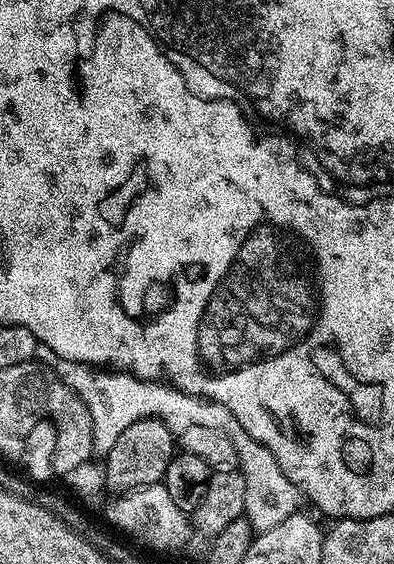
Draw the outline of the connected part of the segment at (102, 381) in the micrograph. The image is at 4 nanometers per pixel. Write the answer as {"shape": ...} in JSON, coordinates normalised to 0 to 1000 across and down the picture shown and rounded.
{"shape":[[[96,610],[89,633],[104,645],[140,656],[150,672],[160,672],[160,679],[170,679],[170,686],[180,686],[180,693],[211,707],[236,750],[239,805],[274,807],[282,793],[292,793],[302,771],[312,771],[332,750],[353,750],[353,743],[393,739],[444,771],[475,764],[475,757],[538,757],[546,764],[566,764],[566,771],[596,785],[602,823],[627,871],[617,915],[652,945],[688,941],[688,934],[718,927],[718,920],[766,901],[769,876],[754,869],[749,856],[739,856],[739,849],[728,849],[728,842],[718,842],[718,828],[708,828],[683,793],[657,785],[657,778],[627,771],[627,764],[617,764],[617,750],[607,750],[607,743],[596,743],[596,736],[586,736],[566,715],[485,700],[477,693],[449,690],[414,676],[365,676],[353,665],[213,647],[183,640],[178,633],[140,633],[129,615],[109,610]]]}

